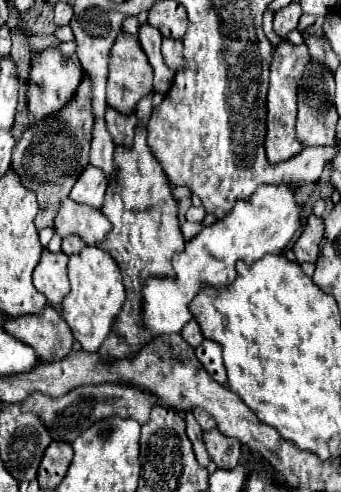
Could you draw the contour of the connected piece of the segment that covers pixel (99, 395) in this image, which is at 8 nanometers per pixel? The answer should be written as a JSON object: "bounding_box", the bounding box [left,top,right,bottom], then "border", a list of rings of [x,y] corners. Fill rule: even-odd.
{"bounding_box":[20,383,154,443],"border":[[[118,383],[76,387],[76,389],[68,391],[66,395],[62,395],[60,399],[52,399],[52,397],[46,397],[46,395],[40,395],[40,393],[32,393],[32,395],[28,395],[28,399],[24,399],[20,403],[20,407],[24,407],[24,411],[32,411],[32,413],[40,415],[42,423],[48,427],[54,441],[66,441],[66,443],[72,443],[76,439],[76,433],[82,435],[96,421],[100,421],[104,417],[112,417],[112,415],[132,417],[140,425],[144,425],[150,417],[152,405],[154,405],[154,399],[150,395],[136,391],[130,397],[128,385],[118,385]]]}

